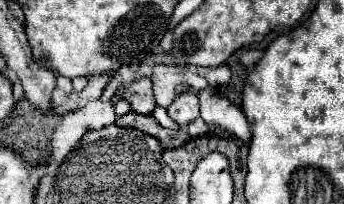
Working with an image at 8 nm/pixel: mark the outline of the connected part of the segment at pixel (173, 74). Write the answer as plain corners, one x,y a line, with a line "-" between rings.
158,64
152,68
152,88
154,88
154,100
156,100
156,106
162,106
162,108
168,108
174,100
174,88
180,84
180,82
186,82
192,90
200,92
208,86
208,82
194,74
194,72
188,72
186,68
180,68
180,66
164,66
164,64

